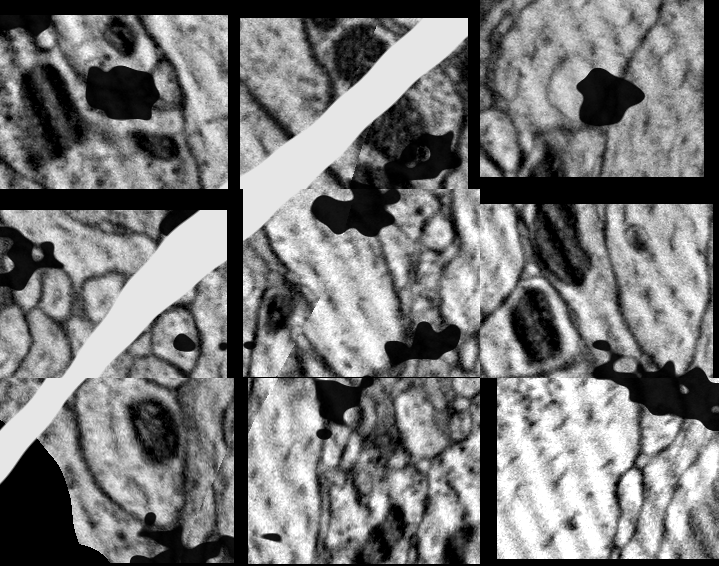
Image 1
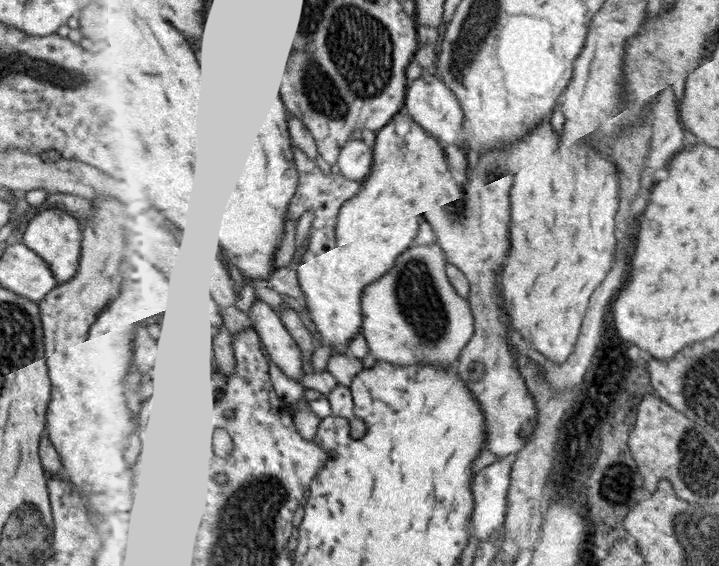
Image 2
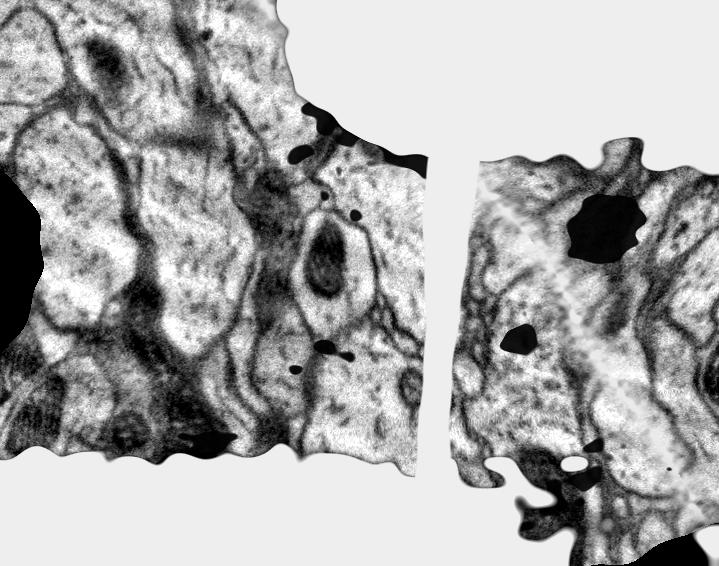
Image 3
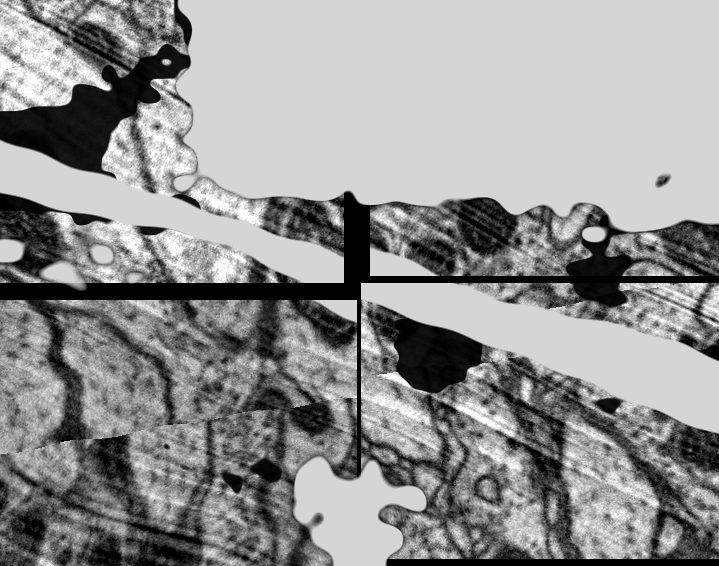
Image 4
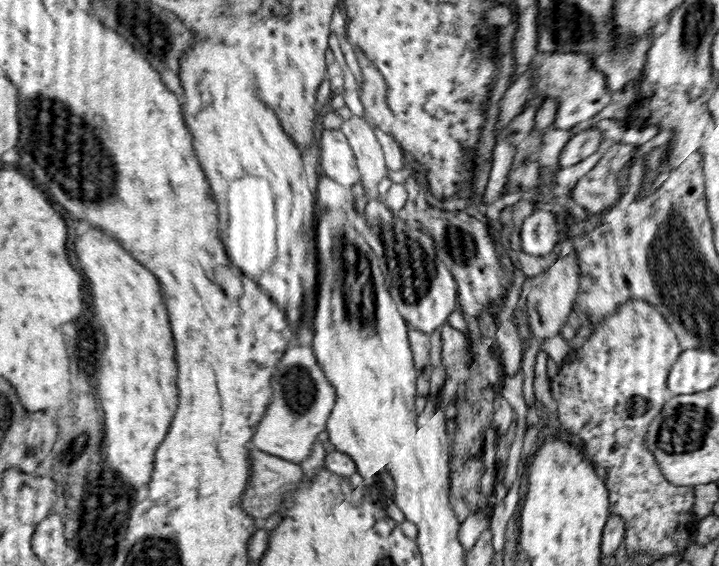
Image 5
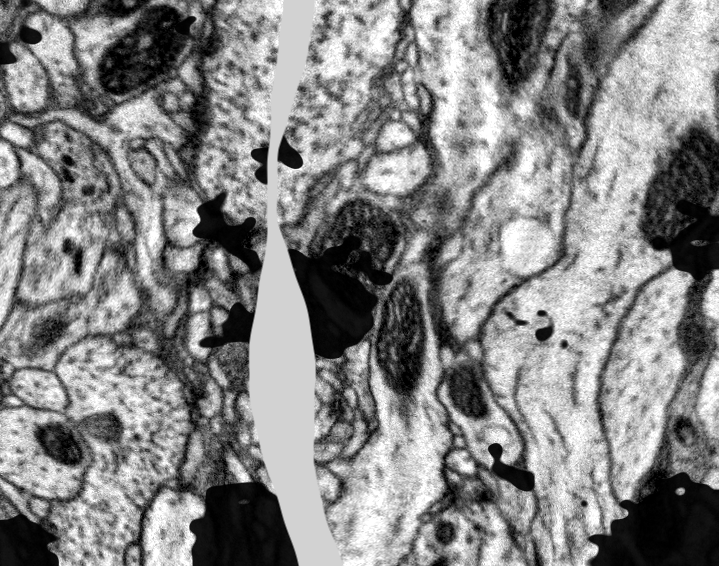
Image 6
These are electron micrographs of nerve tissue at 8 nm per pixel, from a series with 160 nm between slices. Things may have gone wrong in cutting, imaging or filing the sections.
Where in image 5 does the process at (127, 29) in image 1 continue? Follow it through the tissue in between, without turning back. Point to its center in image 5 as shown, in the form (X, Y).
(675, 89)

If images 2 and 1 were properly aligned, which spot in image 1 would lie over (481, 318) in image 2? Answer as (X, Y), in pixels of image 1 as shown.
(594, 355)

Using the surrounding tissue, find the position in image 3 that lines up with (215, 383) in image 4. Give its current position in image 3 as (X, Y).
(288, 242)

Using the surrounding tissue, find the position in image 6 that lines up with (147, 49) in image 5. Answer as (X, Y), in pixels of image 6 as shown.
(597, 52)

